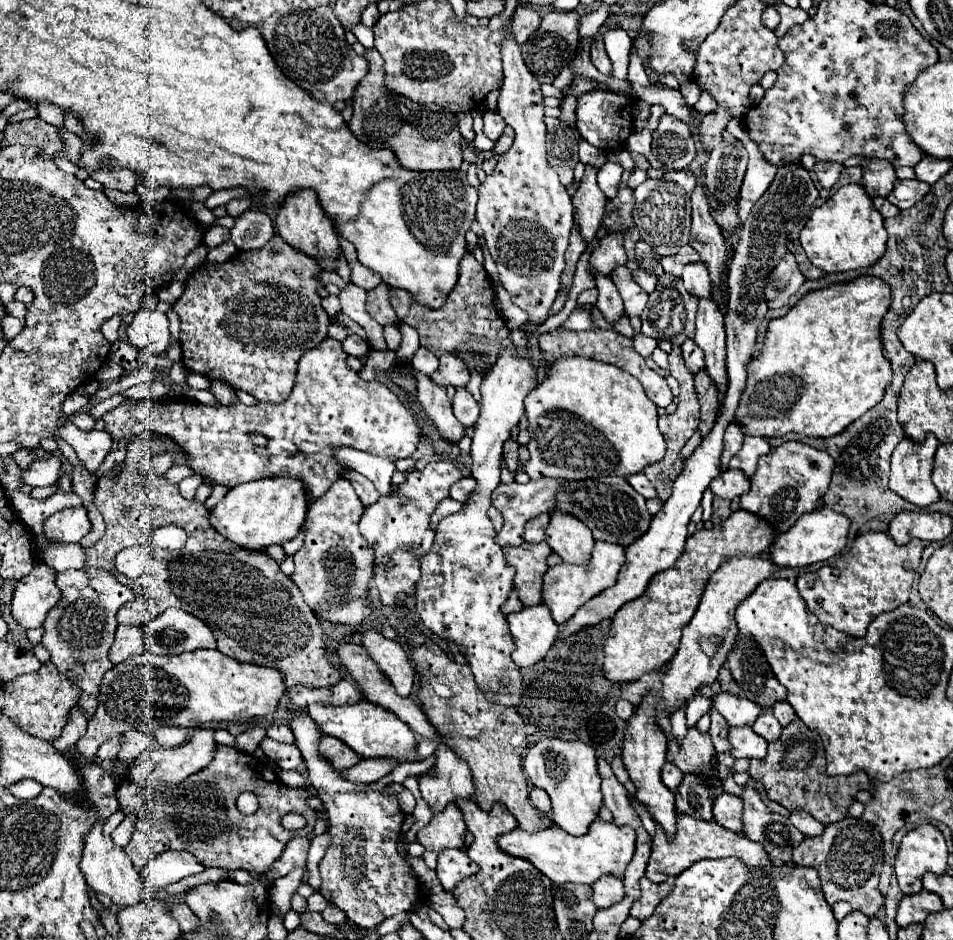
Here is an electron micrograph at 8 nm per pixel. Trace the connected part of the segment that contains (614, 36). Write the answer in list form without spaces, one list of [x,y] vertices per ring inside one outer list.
[[[610,28],[604,32],[604,44],[606,44],[606,54],[612,60],[612,76],[618,80],[626,80],[628,74],[628,50],[632,38],[628,36],[626,30],[622,28]]]

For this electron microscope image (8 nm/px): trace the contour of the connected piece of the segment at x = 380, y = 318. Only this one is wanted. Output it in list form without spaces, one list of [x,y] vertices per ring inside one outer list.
[[[382,282],[376,290],[372,290],[372,300],[366,300],[366,312],[382,326],[396,324],[396,312],[388,302],[388,286]]]

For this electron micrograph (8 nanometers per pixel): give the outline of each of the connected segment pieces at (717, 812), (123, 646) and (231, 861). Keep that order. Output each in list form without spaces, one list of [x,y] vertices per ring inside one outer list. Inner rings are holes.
[[[720,794],[714,798],[714,820],[732,830],[732,832],[742,832],[744,824],[742,824],[742,802],[738,796],[730,796],[730,794]]]
[[[118,624],[114,644],[112,644],[110,652],[108,652],[110,662],[120,664],[120,662],[124,662],[124,660],[128,660],[130,656],[136,656],[136,654],[144,654],[142,628]]]
[[[216,746],[216,756],[204,770],[192,774],[192,778],[184,780],[180,786],[176,786],[176,790],[170,790],[168,794],[158,794],[152,814],[148,814],[148,808],[144,808],[144,818],[140,818],[136,822],[136,830],[130,838],[130,842],[124,846],[124,852],[130,856],[130,860],[138,872],[152,858],[156,858],[158,854],[162,854],[166,850],[186,850],[186,852],[194,854],[200,862],[204,862],[206,868],[210,868],[210,866],[224,868],[224,870],[242,868],[242,870],[248,870],[254,878],[262,878],[270,870],[270,866],[280,858],[280,854],[284,852],[286,844],[292,838],[308,836],[312,832],[316,816],[314,816],[314,810],[306,806],[308,798],[310,798],[308,790],[294,790],[294,788],[280,784],[276,780],[276,776],[264,766],[262,766],[262,776],[260,776],[260,764],[250,754],[240,752],[232,746]],[[240,792],[254,792],[258,796],[256,814],[244,816],[238,812],[236,798]],[[286,812],[300,812],[308,820],[306,828],[296,830],[296,832],[284,830],[280,826],[280,818]]]

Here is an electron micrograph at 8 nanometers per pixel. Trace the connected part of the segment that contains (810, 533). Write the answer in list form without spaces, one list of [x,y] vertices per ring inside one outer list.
[[[826,506],[812,510],[808,514],[802,514],[790,530],[780,532],[776,536],[774,544],[770,546],[770,556],[780,568],[784,566],[796,568],[796,566],[808,566],[814,562],[824,562],[846,548],[848,528],[850,528],[850,520],[844,514],[838,514]]]

